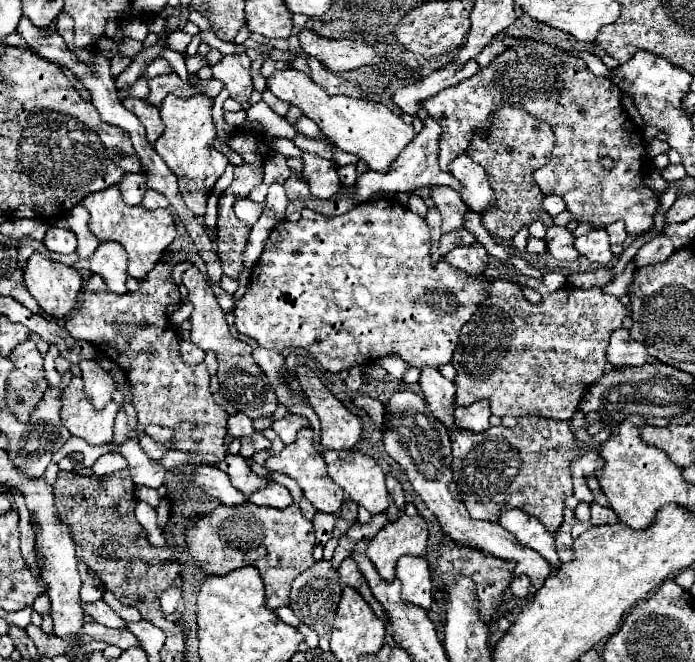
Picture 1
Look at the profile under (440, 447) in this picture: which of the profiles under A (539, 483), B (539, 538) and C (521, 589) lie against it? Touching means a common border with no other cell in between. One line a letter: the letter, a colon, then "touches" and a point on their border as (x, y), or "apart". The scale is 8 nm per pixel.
A: touches (458, 488)
B: touches (525, 546)
C: touches (529, 580)

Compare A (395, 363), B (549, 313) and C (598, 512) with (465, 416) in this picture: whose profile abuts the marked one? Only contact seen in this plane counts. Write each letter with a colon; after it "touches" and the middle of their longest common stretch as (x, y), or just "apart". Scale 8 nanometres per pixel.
A: apart
B: touches (474, 402)
C: apart

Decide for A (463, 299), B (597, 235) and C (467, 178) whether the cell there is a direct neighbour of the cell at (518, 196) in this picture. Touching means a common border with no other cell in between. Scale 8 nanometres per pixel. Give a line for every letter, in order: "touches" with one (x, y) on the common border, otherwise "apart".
A: apart
B: apart
C: touches (487, 180)

